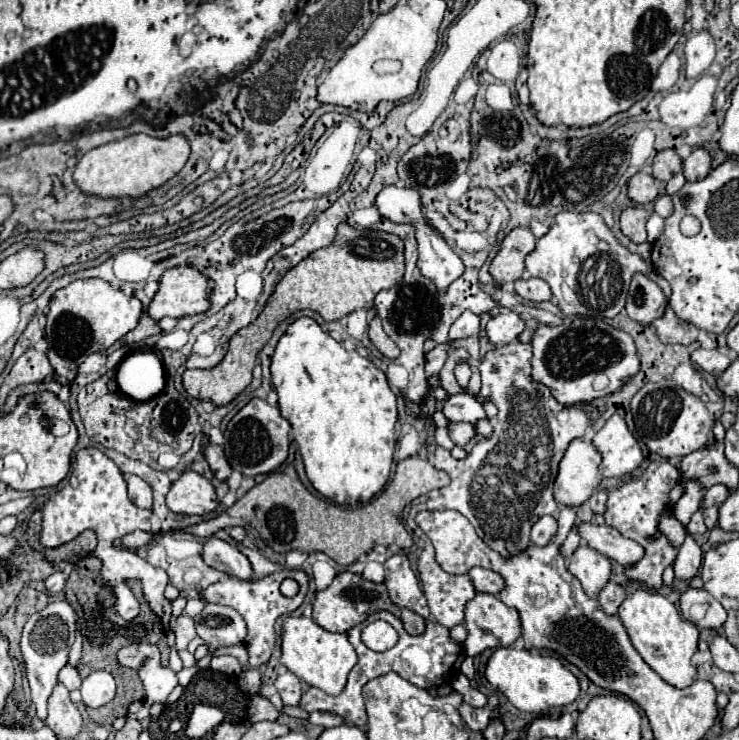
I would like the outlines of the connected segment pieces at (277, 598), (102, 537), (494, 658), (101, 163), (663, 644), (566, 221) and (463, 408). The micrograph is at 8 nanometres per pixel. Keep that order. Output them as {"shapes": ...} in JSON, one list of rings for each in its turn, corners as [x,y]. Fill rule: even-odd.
{"shapes":[[[[281,569],[281,571],[271,573],[259,581],[241,581],[237,577],[227,577],[225,581],[217,581],[217,583],[209,585],[203,591],[203,597],[207,603],[221,603],[221,605],[233,607],[235,611],[241,613],[241,617],[245,619],[247,629],[249,629],[249,633],[245,637],[245,647],[249,649],[249,665],[261,667],[263,663],[269,661],[273,645],[275,645],[275,621],[277,621],[277,617],[281,617],[283,613],[289,613],[289,603],[291,603],[291,611],[295,611],[303,603],[303,597],[307,593],[307,583],[309,583],[309,577],[305,571]],[[285,577],[293,577],[301,587],[299,593],[295,597],[291,597],[291,601],[289,601],[289,597],[283,597],[279,591],[279,585]]],[[[87,447],[77,451],[75,455],[75,469],[71,473],[71,479],[63,489],[59,489],[55,495],[49,497],[49,501],[43,505],[43,533],[41,543],[43,547],[59,547],[71,539],[75,539],[85,529],[93,529],[99,537],[95,555],[103,561],[101,577],[103,581],[115,589],[117,595],[117,613],[121,617],[137,617],[137,599],[127,587],[125,579],[141,579],[143,583],[143,595],[149,601],[151,609],[167,621],[171,617],[171,601],[163,597],[163,591],[169,583],[167,573],[163,569],[157,569],[143,561],[135,551],[123,549],[119,545],[119,539],[135,529],[147,529],[151,531],[151,511],[139,509],[133,505],[133,501],[127,497],[127,483],[123,479],[123,473],[119,467],[97,447]]],[[[499,647],[487,661],[485,679],[499,689],[519,711],[527,713],[541,713],[549,707],[563,707],[577,699],[579,695],[579,681],[577,677],[567,671],[557,659],[543,657],[539,653],[531,653],[525,649],[513,647]]],[[[135,133],[121,141],[111,141],[87,151],[75,167],[73,179],[83,193],[99,197],[139,197],[179,173],[189,159],[191,147],[185,135],[169,135],[165,139]]],[[[637,589],[619,605],[617,615],[621,617],[629,639],[633,641],[639,655],[655,673],[659,673],[661,679],[675,687],[691,685],[697,675],[697,669],[691,667],[691,655],[697,651],[699,631],[691,621],[685,621],[681,617],[677,607],[669,599],[665,599],[657,591]]],[[[563,211],[555,217],[553,227],[537,239],[533,253],[525,257],[525,269],[531,277],[541,277],[549,283],[551,293],[557,299],[557,305],[565,315],[581,315],[581,317],[615,317],[625,307],[629,281],[633,273],[651,273],[651,267],[643,261],[643,257],[631,253],[627,247],[619,245],[611,229],[605,225],[599,213],[571,213]]],[[[469,393],[449,395],[449,399],[443,405],[443,415],[449,421],[467,421],[467,423],[485,419],[483,405],[479,403],[479,399],[475,395],[469,395]]]]}

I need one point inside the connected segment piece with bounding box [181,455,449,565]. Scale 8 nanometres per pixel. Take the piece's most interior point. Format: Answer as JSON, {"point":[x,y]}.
{"point":[280,509]}

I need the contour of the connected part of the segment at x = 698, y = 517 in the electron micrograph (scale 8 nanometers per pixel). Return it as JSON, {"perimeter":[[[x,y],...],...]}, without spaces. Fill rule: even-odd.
{"perimeter":[[[701,511],[693,513],[693,515],[691,515],[691,521],[685,525],[685,529],[687,529],[687,533],[691,533],[691,535],[701,535],[701,533],[705,533],[707,527],[705,527],[705,523],[703,523],[703,513],[701,513]]]}

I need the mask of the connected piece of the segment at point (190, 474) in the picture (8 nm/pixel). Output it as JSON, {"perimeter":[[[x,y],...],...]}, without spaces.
{"perimeter":[[[183,471],[167,493],[167,507],[181,515],[207,515],[217,503],[213,485],[195,471]]]}

